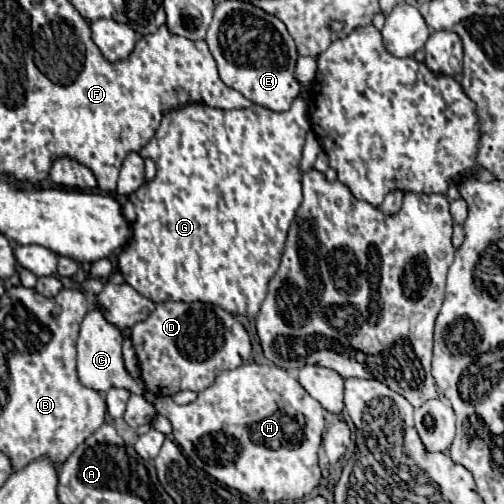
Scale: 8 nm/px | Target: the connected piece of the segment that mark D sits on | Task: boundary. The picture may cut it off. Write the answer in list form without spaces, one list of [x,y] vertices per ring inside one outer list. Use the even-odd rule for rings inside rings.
[[[160,302],[150,314],[146,322],[138,322],[132,328],[130,340],[134,344],[138,362],[140,362],[140,376],[144,380],[144,386],[154,396],[174,396],[180,390],[194,390],[202,392],[206,386],[214,382],[214,378],[226,370],[238,368],[240,364],[248,362],[252,344],[248,338],[248,332],[244,326],[226,310],[214,306],[214,304],[202,304],[202,302]]]

